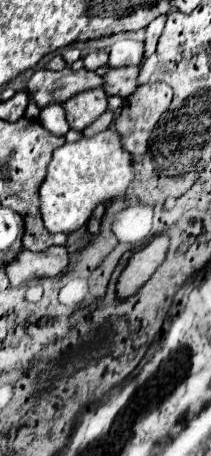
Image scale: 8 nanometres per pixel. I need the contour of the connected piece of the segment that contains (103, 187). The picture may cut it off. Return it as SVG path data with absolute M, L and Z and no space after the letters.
M108 128L94 136L82 136L76 142L66 142L54 150L46 178L40 184L40 214L50 232L74 232L82 228L100 202L110 202L122 196L134 180L132 158L122 150L118 134Z

